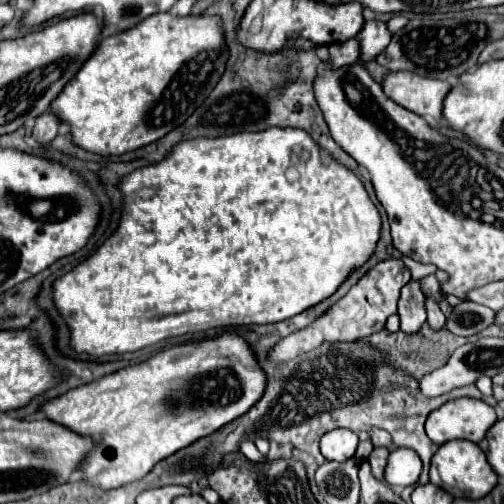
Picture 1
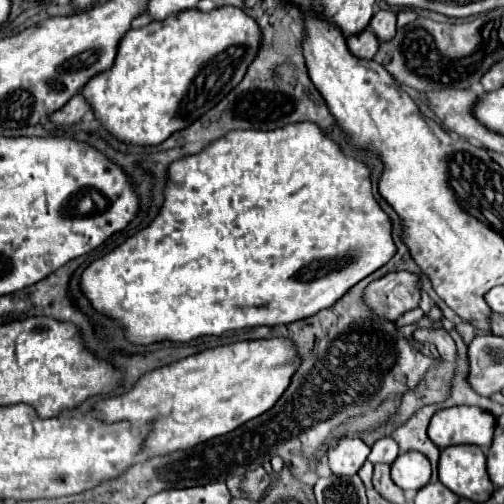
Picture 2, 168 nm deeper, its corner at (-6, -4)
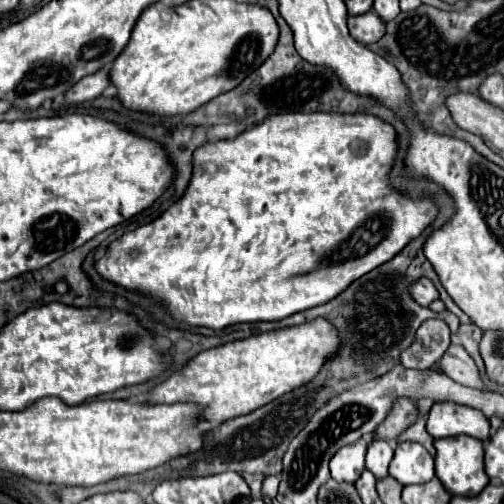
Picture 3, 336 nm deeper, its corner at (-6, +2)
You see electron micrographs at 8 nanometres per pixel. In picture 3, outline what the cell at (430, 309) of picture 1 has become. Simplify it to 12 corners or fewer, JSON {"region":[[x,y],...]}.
{"region":[[450,345],[438,367],[464,387],[484,389],[462,345]]}

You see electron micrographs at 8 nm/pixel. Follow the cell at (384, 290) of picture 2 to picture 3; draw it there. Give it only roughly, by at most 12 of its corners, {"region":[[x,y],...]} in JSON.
{"region":[[426,277],[410,285],[410,297],[418,305],[430,305],[438,291]]}

